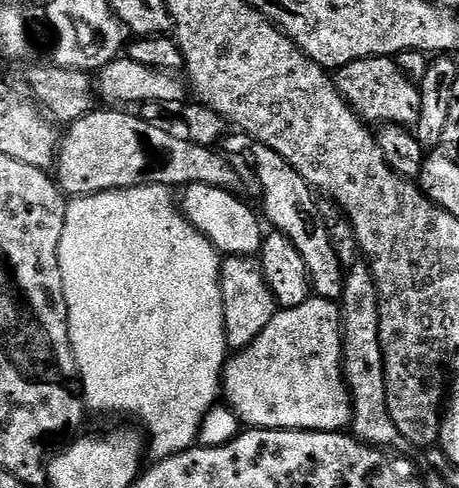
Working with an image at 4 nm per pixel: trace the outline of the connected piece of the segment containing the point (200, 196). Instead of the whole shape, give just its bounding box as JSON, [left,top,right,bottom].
[182,184,266,257]

